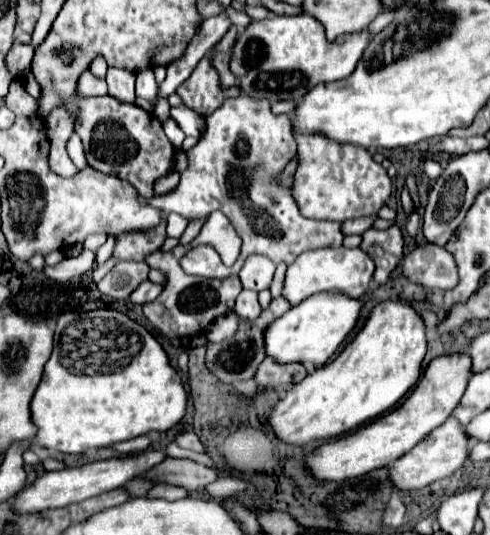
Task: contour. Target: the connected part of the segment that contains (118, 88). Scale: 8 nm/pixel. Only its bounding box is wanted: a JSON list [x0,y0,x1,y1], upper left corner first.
[105,67,135,103]

